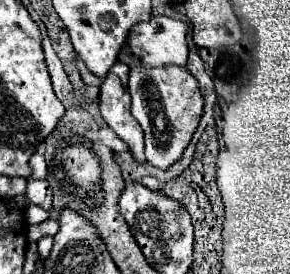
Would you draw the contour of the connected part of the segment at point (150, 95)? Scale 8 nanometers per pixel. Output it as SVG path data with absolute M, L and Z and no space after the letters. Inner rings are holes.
M133 67L129 77L129 93L133 97L131 113L145 131L145 157L155 167L167 169L181 159L183 149L199 125L199 117L203 113L199 85L185 67Z

